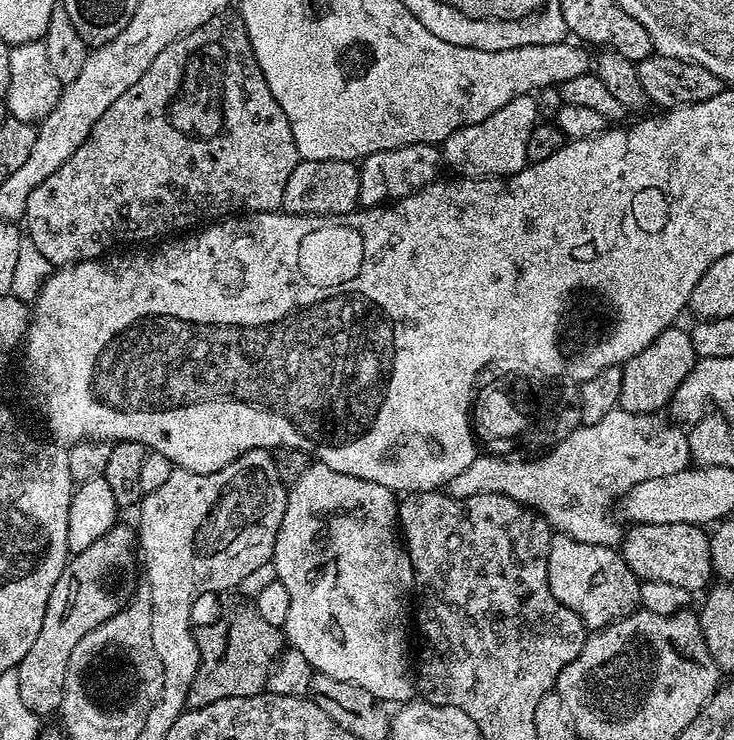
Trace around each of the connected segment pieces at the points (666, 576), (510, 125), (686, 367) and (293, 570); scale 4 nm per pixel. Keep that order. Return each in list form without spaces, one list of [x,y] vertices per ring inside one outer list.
[[[632,524],[622,536],[622,555],[641,581],[670,582],[696,594],[713,579],[709,533],[699,524]]]
[[[535,95],[519,96],[502,110],[494,110],[490,118],[465,128],[459,128],[442,145],[442,160],[445,165],[453,168],[455,175],[460,178],[487,178],[490,176],[513,176],[521,172],[529,163],[526,154],[526,142],[530,142],[530,134],[538,123],[536,117]]]
[[[680,326],[664,328],[650,346],[642,349],[638,355],[623,361],[622,394],[619,408],[637,414],[656,414],[659,408],[671,405],[674,390],[682,386],[686,374],[696,365],[697,354],[692,345],[692,337]]]
[[[319,462],[309,463],[306,474],[302,474],[302,478],[298,478],[298,482],[294,482],[288,488],[288,501],[286,502],[286,510],[282,514],[282,526],[276,535],[276,545],[272,551],[272,560],[276,565],[276,579],[282,582],[282,586],[286,586],[286,591],[290,594],[290,614],[286,614],[286,622],[283,626],[283,633],[286,637],[287,643],[291,647],[297,648],[302,654],[302,658],[306,658],[306,662],[310,662],[310,666],[317,672],[322,674],[330,674],[330,678],[338,678],[342,682],[354,682],[354,686],[362,686],[362,690],[366,690],[378,702],[385,702],[384,700],[396,700],[395,702],[407,702],[413,699],[414,696],[414,676],[410,671],[410,660],[408,664],[408,628],[410,632],[410,593],[414,588],[414,581],[412,578],[412,563],[408,557],[408,553],[402,543],[401,537],[398,535],[398,496],[392,489],[386,486],[378,486],[378,482],[366,482],[362,478],[354,478],[350,474],[342,474],[338,470],[334,470],[330,466],[321,464]]]

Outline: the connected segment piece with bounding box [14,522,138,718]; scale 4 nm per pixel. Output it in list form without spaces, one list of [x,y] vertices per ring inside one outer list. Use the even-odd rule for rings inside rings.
[[[117,522],[112,529],[98,542],[86,546],[86,550],[75,553],[62,570],[58,582],[54,582],[54,590],[50,594],[50,602],[46,602],[46,618],[42,618],[42,630],[38,630],[38,638],[34,646],[30,646],[30,654],[22,658],[22,662],[14,670],[18,674],[18,694],[22,694],[22,703],[26,710],[35,716],[47,718],[55,713],[62,702],[64,679],[70,662],[70,654],[82,638],[90,630],[94,630],[102,622],[106,622],[114,614],[118,614],[125,604],[129,603],[132,583],[138,576],[138,532],[135,527],[127,528],[124,522]]]

